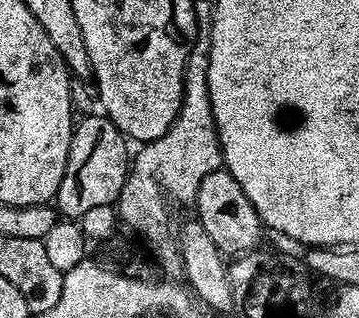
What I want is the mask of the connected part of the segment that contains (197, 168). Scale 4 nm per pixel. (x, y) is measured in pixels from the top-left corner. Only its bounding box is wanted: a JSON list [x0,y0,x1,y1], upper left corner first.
[155,30,223,204]

